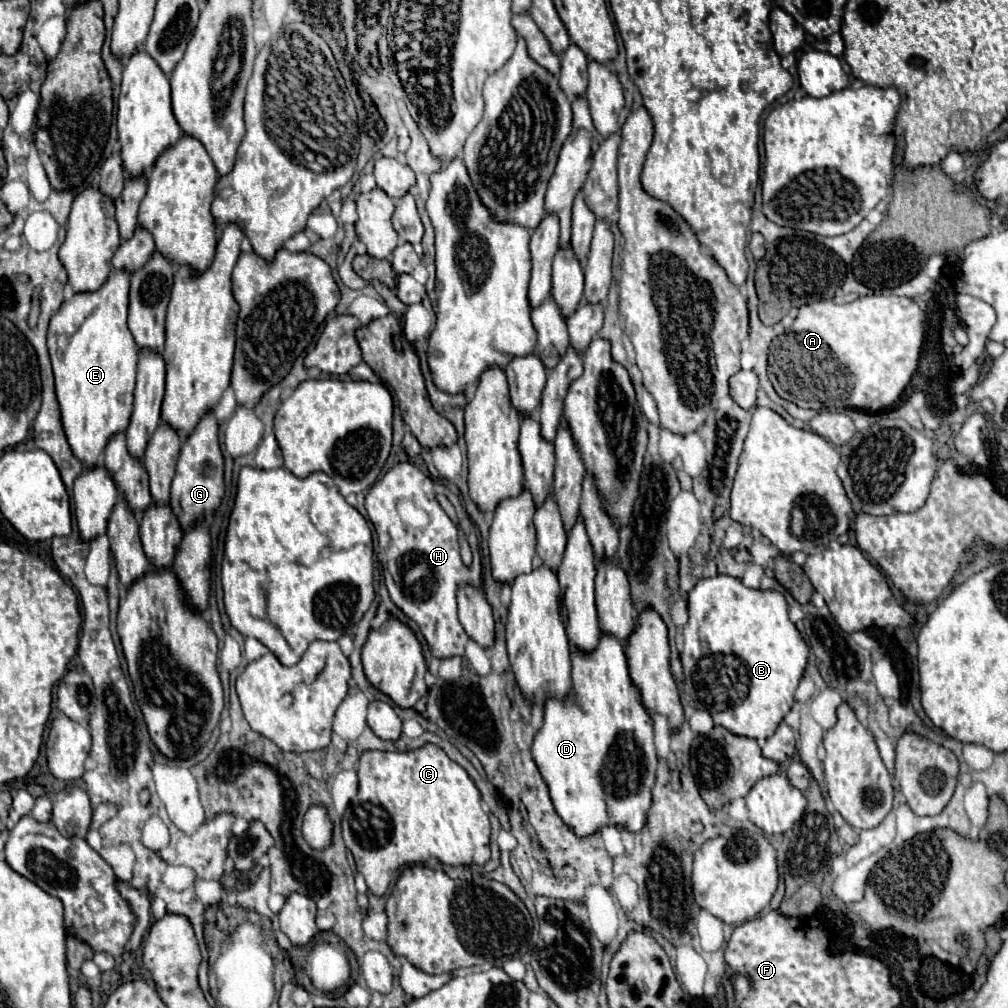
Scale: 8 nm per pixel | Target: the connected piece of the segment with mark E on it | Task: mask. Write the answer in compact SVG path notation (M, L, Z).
M113 270L97 292L75 294L49 324L49 332L57 338L57 342L47 342L47 348L61 406L61 424L73 456L87 468L99 464L109 438L125 432L131 418L139 348L127 328L127 296L129 274Z

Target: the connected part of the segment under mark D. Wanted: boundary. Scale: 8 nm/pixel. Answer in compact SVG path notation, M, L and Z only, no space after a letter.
M601 634L599 646L593 652L571 652L571 662L573 690L565 702L551 700L545 704L543 728L537 732L533 742L533 758L539 774L549 788L555 812L579 838L587 838L605 826L621 826L629 832L641 832L651 808L657 756L653 744L653 722L639 700L639 690L629 678L623 644L613 636Z

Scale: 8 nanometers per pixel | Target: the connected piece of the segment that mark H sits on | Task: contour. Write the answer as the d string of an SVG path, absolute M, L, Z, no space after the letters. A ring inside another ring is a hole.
M401 462L393 466L379 482L371 486L365 496L367 516L373 522L379 538L379 548L385 554L385 584L391 600L419 624L433 656L449 658L463 656L469 636L457 618L455 592L459 584L471 582L481 584L481 564L479 564L479 540L475 526L469 520L461 500L449 492L443 484L433 482L417 466ZM437 494L445 494L457 510L461 528L465 530L471 550L473 564L467 568L459 556L457 528L443 512L437 502ZM403 514L415 514L413 518L403 518Z

